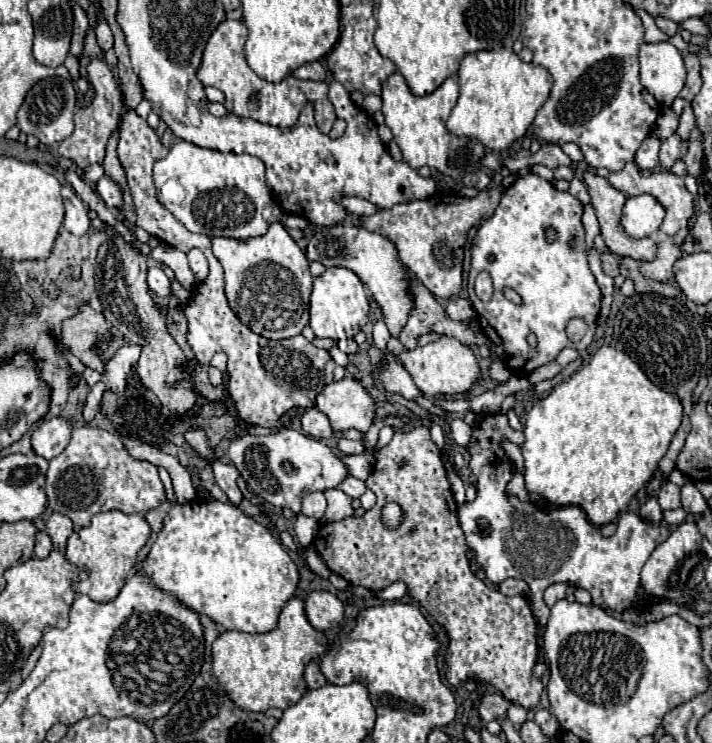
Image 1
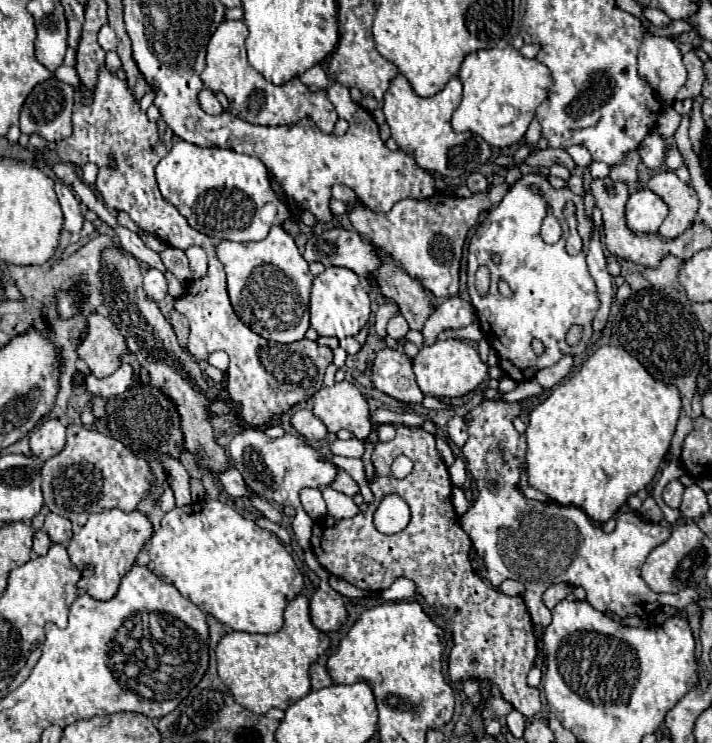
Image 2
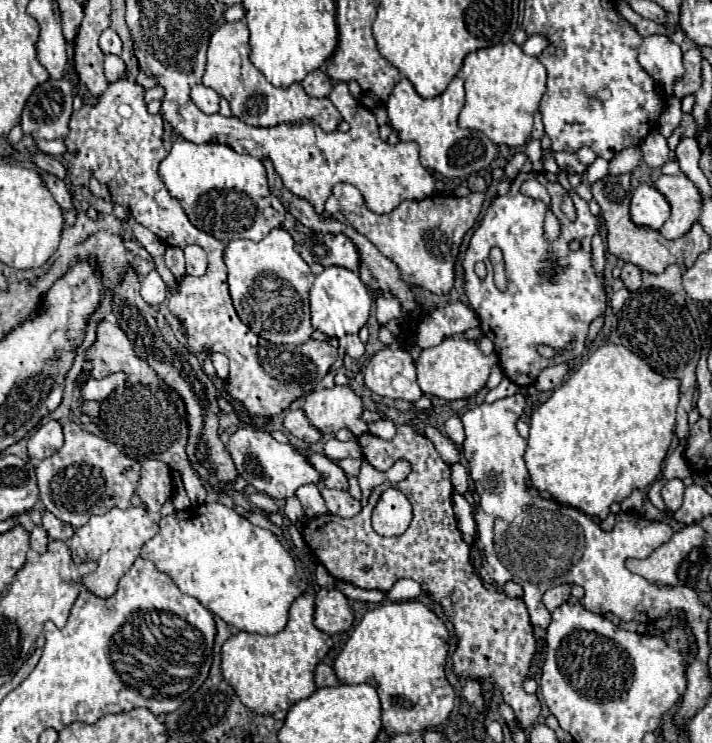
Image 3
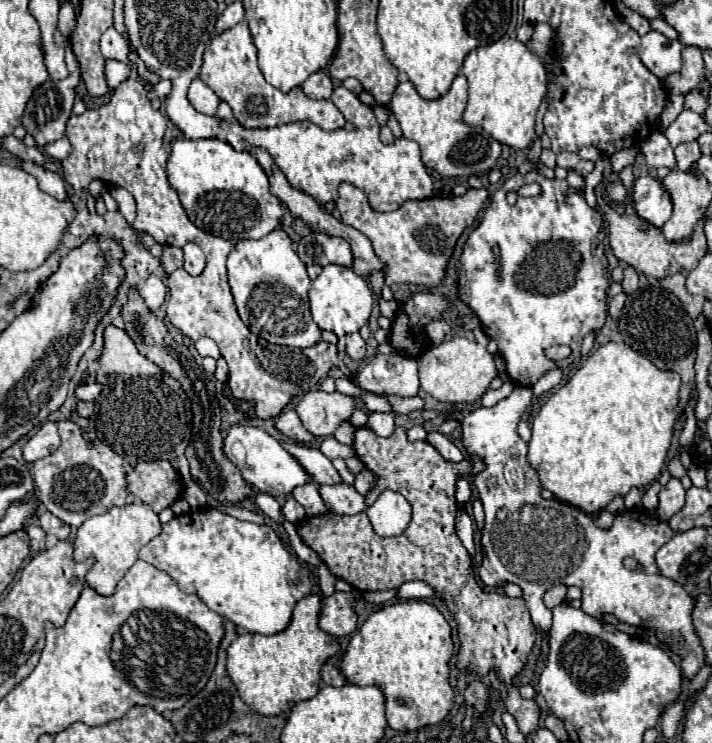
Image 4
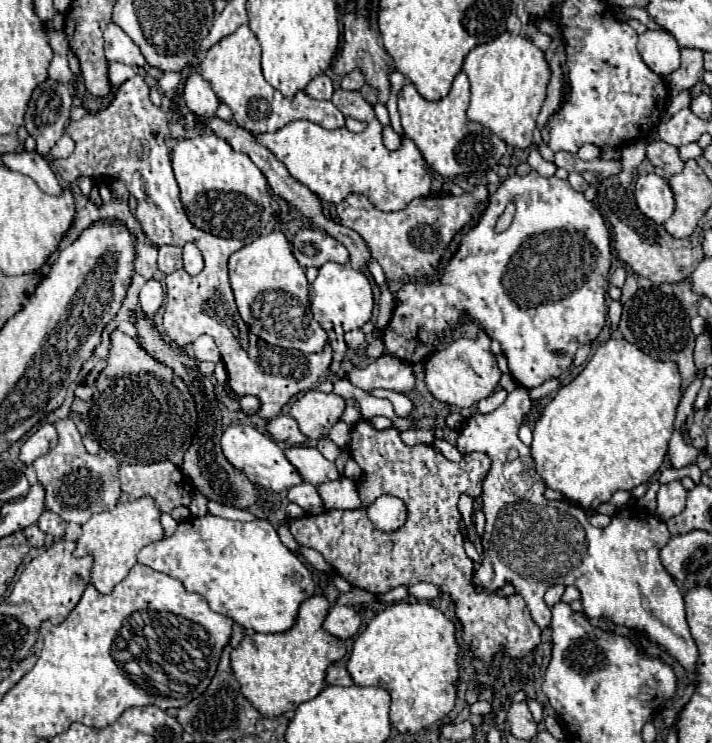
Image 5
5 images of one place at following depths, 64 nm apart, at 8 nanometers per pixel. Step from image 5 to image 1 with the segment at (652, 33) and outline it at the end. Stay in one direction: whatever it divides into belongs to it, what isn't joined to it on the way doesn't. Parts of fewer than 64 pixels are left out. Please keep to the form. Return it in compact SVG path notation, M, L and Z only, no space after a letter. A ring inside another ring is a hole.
M644 42L640 46L640 82L664 106L672 106L674 98L686 82L682 54L670 42Z

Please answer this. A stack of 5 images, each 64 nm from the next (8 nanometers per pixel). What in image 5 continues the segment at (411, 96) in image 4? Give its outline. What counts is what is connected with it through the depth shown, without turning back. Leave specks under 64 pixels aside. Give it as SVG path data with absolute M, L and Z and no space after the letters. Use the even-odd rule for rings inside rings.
M462 70L450 88L450 94L438 102L430 102L418 94L412 84L406 84L398 96L398 112L404 128L404 136L410 138L422 152L426 164L442 176L470 176L494 168L506 152L506 142L492 130L486 130L478 122L466 118L470 104L470 82Z

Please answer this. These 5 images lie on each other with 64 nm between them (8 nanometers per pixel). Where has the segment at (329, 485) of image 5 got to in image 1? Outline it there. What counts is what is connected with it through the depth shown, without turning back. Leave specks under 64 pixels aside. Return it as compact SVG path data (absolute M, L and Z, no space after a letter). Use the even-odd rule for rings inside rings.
M324 490L324 496L328 500L328 510L324 514L324 522L334 522L334 520L344 520L354 514L352 508L352 498L346 496L342 490Z

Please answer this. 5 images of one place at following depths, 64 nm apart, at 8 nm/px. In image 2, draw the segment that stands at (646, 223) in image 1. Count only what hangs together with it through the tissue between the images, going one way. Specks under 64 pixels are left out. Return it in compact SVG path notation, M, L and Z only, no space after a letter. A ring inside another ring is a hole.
M642 188L630 194L630 200L626 204L626 222L630 230L634 230L636 234L658 232L666 216L668 216L666 202L658 198L658 194L654 194L652 190Z

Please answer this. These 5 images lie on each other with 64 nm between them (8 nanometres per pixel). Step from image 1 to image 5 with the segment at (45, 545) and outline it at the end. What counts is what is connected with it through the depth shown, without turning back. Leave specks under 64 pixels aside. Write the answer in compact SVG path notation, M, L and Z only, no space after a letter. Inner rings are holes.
M36 524L24 528L24 536L28 538L30 546L36 546L36 548L42 548L44 546L44 534L42 534L42 530Z

